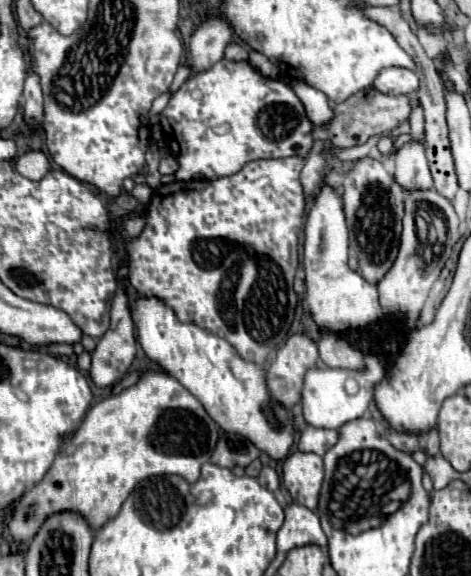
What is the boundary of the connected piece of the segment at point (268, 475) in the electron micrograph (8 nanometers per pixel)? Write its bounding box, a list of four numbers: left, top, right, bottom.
[258,467,280,491]

